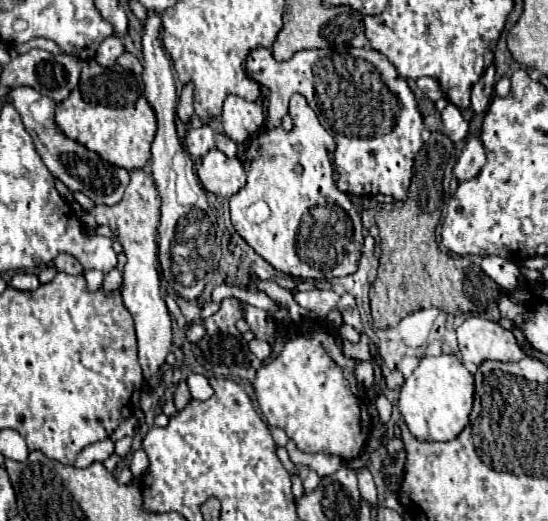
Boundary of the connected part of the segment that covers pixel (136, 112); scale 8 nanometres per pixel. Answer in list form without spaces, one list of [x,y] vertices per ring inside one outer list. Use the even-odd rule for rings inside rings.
[[[95,60],[83,62],[79,86],[69,94],[67,100],[57,104],[55,120],[59,130],[97,152],[103,160],[125,170],[145,168],[151,160],[151,142],[155,138],[155,112],[147,106],[143,94],[143,80],[139,74],[121,68],[99,66]]]

